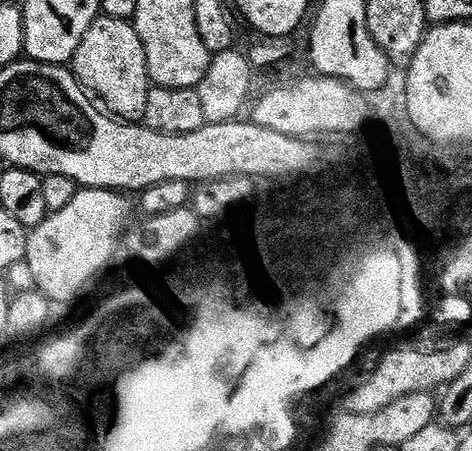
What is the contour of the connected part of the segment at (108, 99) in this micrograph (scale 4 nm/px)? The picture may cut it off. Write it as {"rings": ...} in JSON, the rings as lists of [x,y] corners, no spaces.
{"rings":[[[100,16],[85,32],[84,39],[77,44],[70,69],[77,83],[93,99],[101,98],[105,106],[103,109],[113,115],[139,115],[143,106],[148,103],[150,79],[146,52],[142,48],[142,40],[135,25],[129,19]]]}

